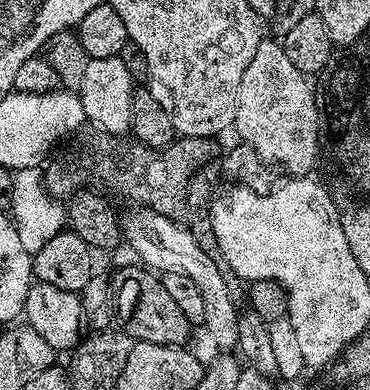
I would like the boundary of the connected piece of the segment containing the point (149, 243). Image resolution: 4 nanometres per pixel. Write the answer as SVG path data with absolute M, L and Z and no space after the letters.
M132 208L122 218L122 238L138 257L143 265L152 272L178 272L182 276L190 276L194 284L200 286L202 300L206 300L206 320L203 329L220 345L224 352L231 351L238 340L238 320L240 314L236 310L236 302L232 299L232 290L224 279L225 271L215 257L204 251L204 246L175 218L167 218L157 210Z

